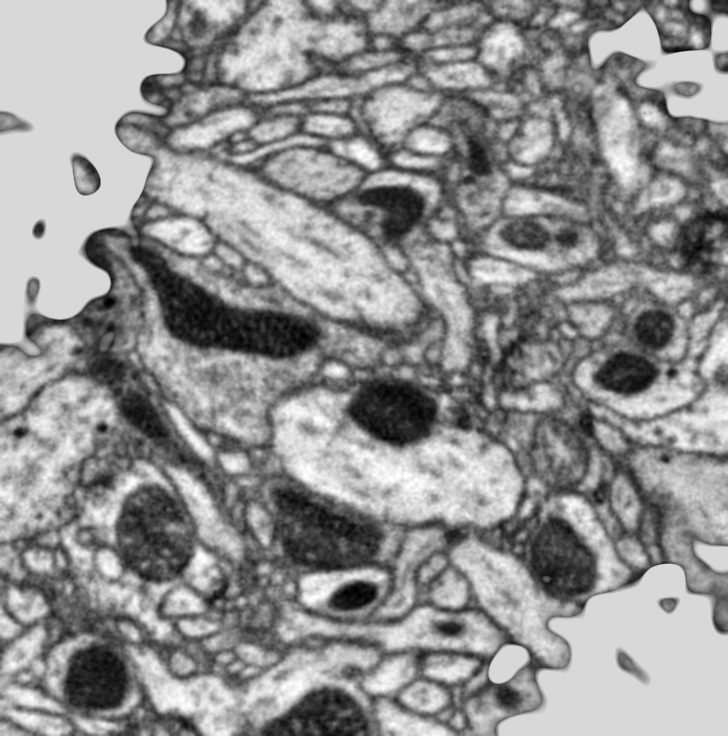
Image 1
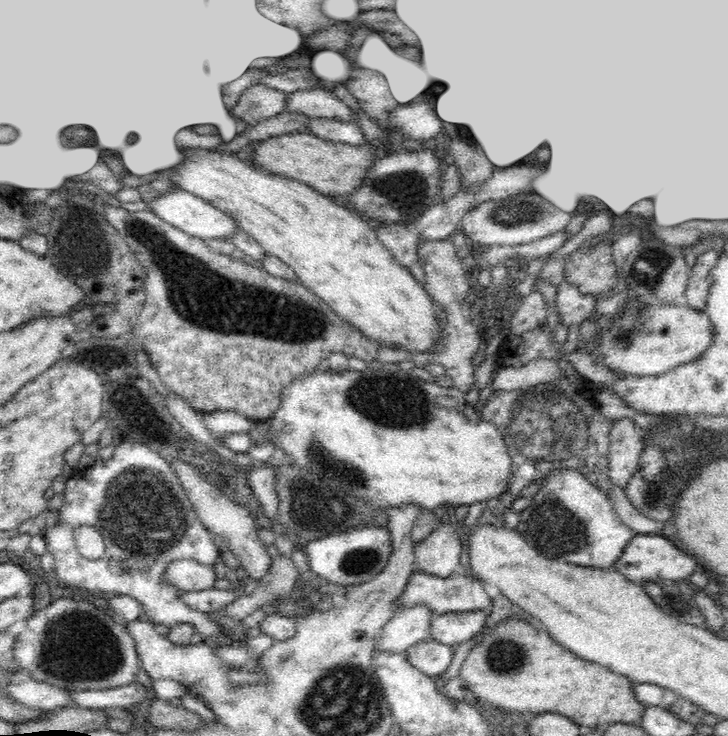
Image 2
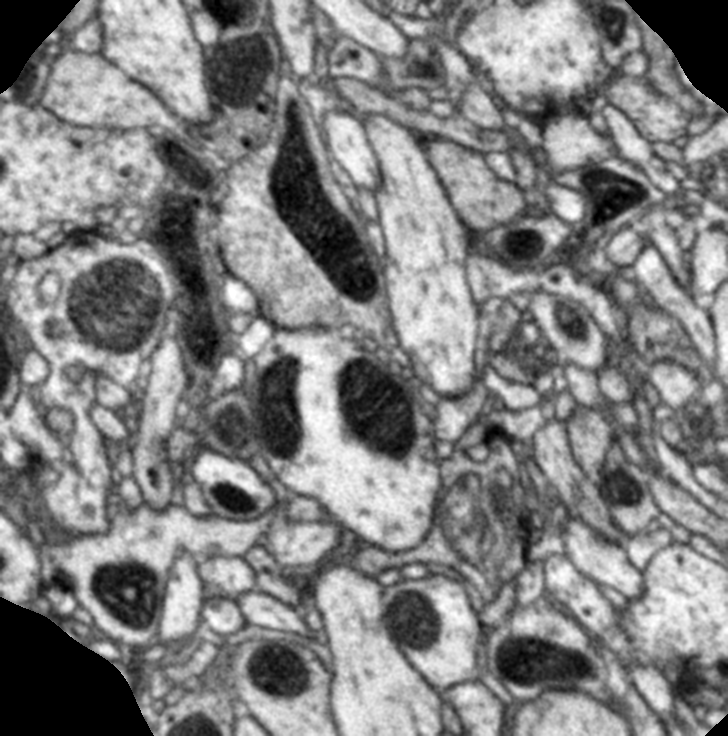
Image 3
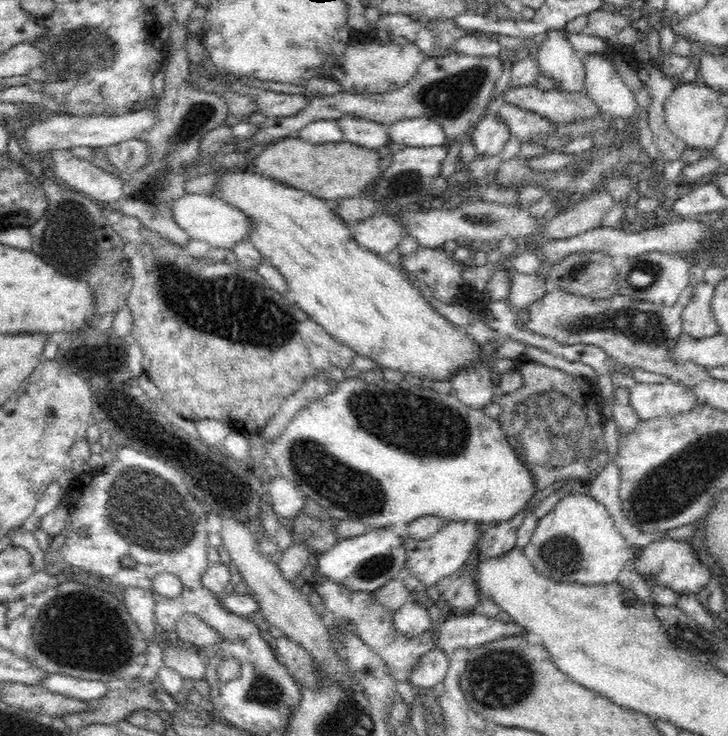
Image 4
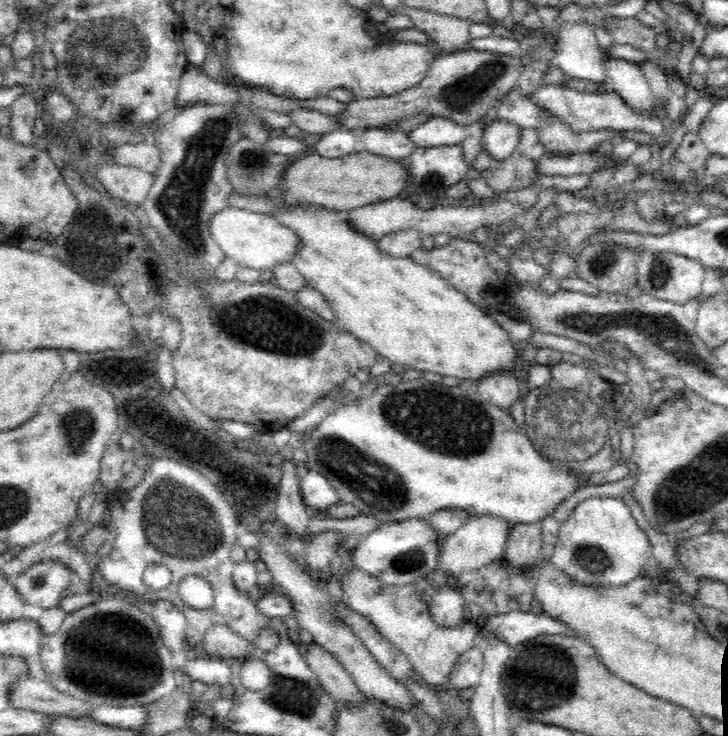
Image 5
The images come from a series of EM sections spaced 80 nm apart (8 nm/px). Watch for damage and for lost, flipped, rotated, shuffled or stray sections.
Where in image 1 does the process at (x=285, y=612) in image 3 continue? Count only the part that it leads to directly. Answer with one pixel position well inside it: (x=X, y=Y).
(x=447, y=669)

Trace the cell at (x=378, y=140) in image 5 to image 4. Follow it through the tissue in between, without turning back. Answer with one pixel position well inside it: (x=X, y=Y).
(x=359, y=131)

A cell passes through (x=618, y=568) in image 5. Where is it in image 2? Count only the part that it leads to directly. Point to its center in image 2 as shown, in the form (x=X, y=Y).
(x=570, y=520)

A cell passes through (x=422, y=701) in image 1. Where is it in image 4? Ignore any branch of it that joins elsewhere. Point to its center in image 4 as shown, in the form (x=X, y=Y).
(x=431, y=669)

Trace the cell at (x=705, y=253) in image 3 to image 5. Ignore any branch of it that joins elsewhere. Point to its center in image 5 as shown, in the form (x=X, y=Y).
(x=577, y=54)

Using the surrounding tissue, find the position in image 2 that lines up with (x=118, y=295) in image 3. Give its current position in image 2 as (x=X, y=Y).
(x=142, y=500)

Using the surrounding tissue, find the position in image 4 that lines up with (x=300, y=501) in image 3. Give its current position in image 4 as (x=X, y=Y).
(x=415, y=528)

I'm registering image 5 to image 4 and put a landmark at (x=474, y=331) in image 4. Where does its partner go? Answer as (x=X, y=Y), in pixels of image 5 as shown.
(x=499, y=324)

